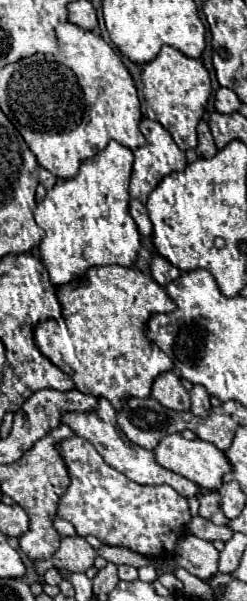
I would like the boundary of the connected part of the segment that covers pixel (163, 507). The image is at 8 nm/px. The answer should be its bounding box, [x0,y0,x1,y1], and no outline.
[56,435,192,559]

